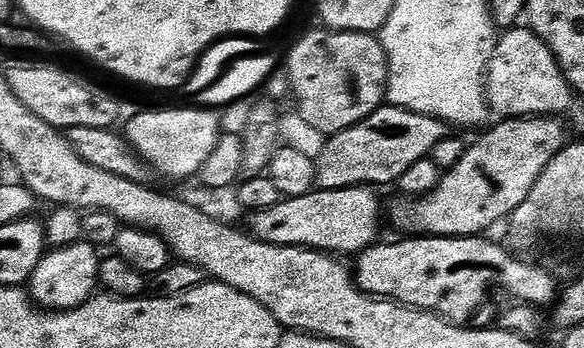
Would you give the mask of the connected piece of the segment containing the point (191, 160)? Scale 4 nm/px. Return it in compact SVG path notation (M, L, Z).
M194 109L195 111L143 111L127 123L125 138L135 152L151 166L152 172L164 175L167 179L187 179L198 176L205 157L213 153L221 128L214 110Z

